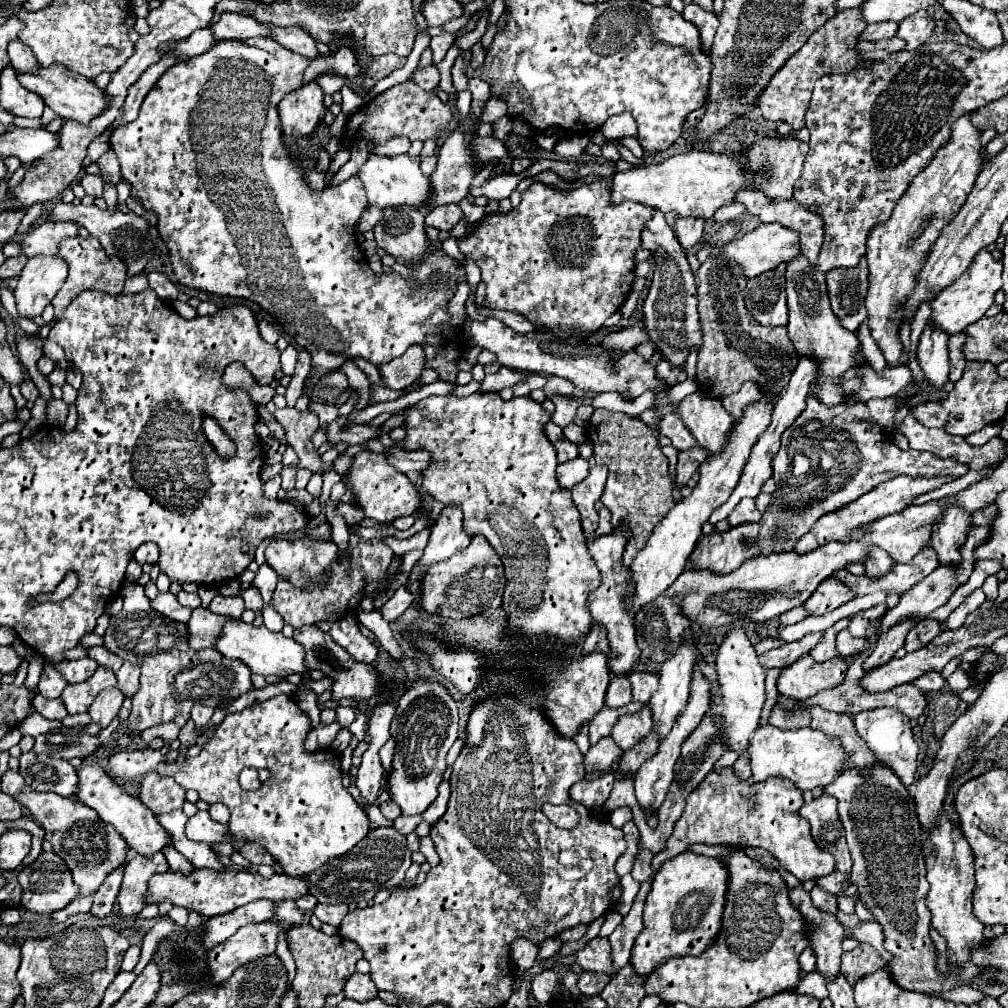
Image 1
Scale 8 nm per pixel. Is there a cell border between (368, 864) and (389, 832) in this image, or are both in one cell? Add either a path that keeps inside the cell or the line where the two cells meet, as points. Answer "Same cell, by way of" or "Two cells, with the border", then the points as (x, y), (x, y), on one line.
Same cell, by way of (387, 854)

